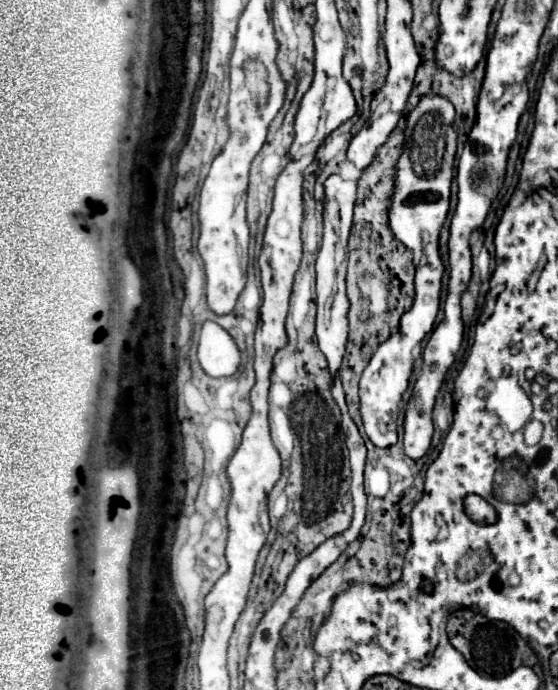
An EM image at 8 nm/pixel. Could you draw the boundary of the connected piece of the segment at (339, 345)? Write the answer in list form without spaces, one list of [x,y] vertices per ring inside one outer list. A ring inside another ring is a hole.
[[[330,177],[324,183],[324,239],[316,259],[316,336],[320,351],[326,355],[332,377],[338,375],[346,341],[348,341],[348,297],[346,294],[346,247],[353,225],[353,210],[357,199],[357,185],[342,177]]]

